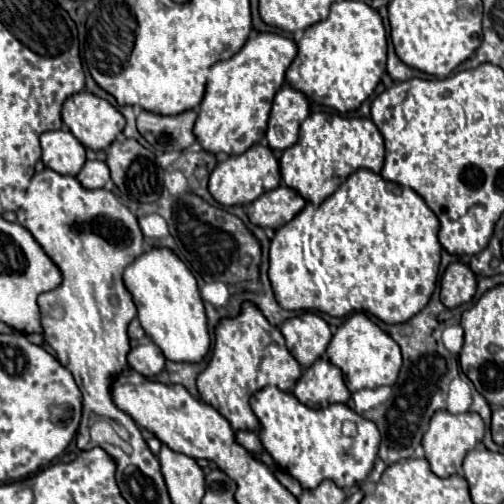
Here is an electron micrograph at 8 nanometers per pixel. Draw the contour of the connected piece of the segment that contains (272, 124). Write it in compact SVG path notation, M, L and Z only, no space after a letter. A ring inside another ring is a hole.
M283 85L275 99L267 121L267 145L277 151L285 151L297 143L299 127L309 115L309 101L299 91Z

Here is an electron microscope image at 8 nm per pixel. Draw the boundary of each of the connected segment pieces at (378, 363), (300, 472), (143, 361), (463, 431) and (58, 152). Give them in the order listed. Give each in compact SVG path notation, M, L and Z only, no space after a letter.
M365 313L349 315L349 319L333 335L327 347L327 357L343 371L343 377L347 377L347 389L351 393L365 387L375 389L381 385L393 385L401 369L401 351L397 343L387 333L383 333Z
M273 385L251 397L251 409L261 421L259 439L275 463L295 477L303 489L317 487L323 479L335 481L341 489L361 483L373 469L379 451L379 429L347 405L335 403L325 409L311 409Z
M145 341L145 343L139 343L137 347L131 347L127 355L127 363L137 373L153 379L157 373L163 371L165 357L161 355L161 349L153 341Z
M437 411L437 415L433 415L429 423L429 429L423 435L425 459L429 461L431 471L437 477L449 477L449 475L461 473L461 463L465 455L483 439L483 433L485 433L485 425L477 413L453 415L449 411Z
M69 129L47 131L41 135L43 165L61 173L75 177L85 165L85 147L73 137Z

